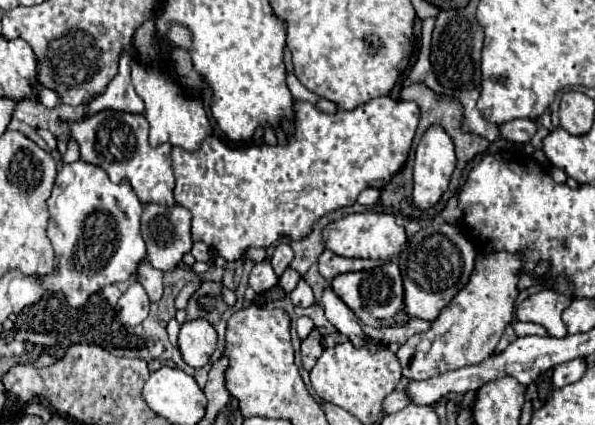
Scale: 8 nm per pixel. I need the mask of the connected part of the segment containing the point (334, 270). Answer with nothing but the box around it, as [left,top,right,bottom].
[319,250,383,282]

